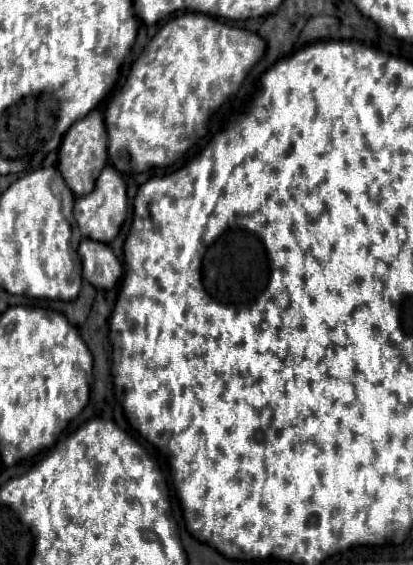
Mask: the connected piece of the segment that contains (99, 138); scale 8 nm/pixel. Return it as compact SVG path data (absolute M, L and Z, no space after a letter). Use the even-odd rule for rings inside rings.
M93 109L89 115L79 119L77 123L73 123L73 127L69 127L69 131L59 147L59 171L75 195L87 195L89 191L93 191L97 175L105 167L105 163L107 163L105 123L103 123L101 111Z

